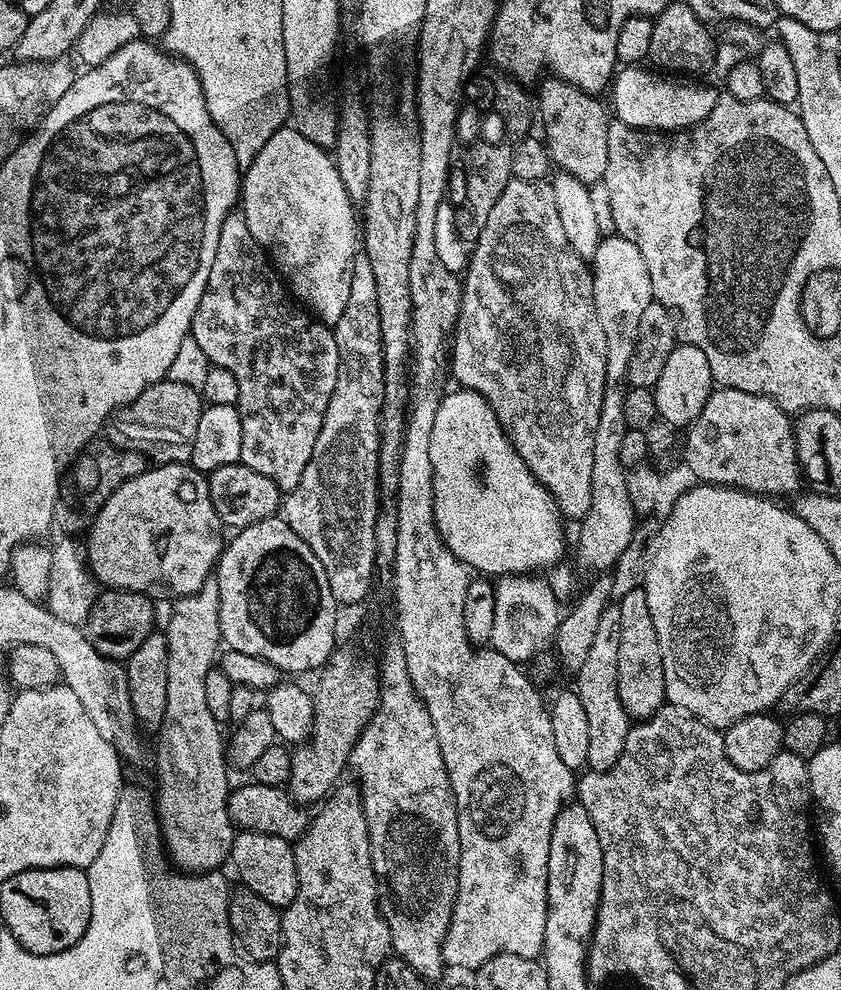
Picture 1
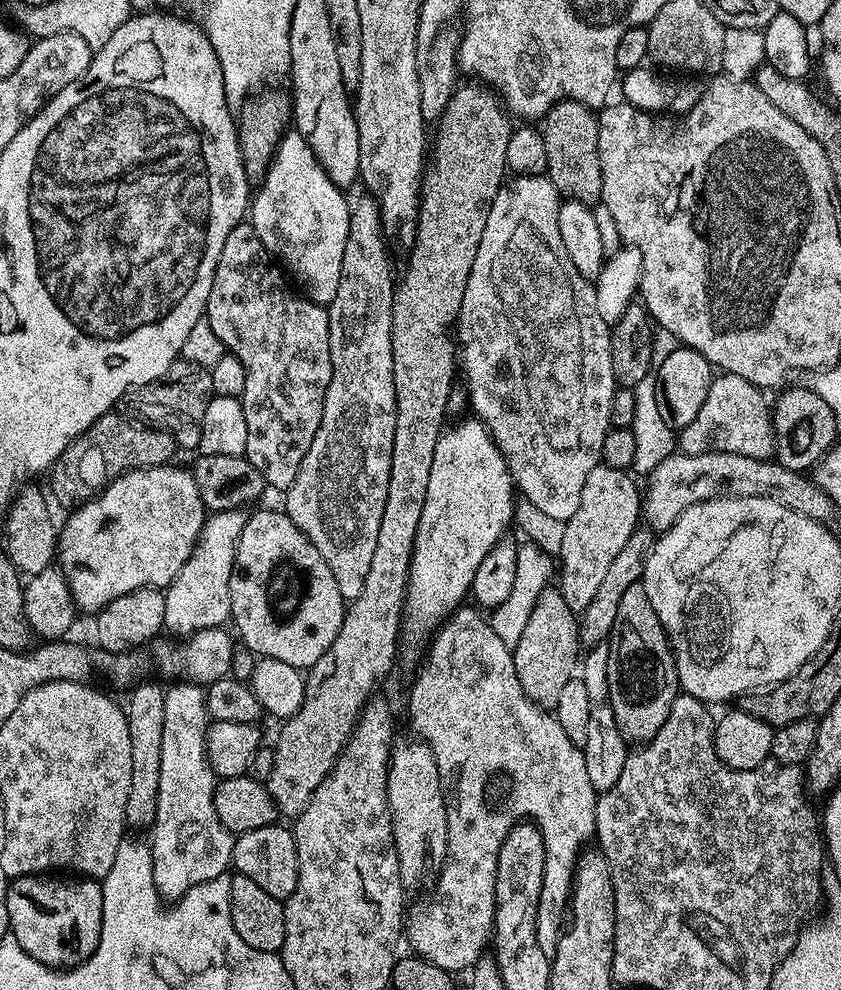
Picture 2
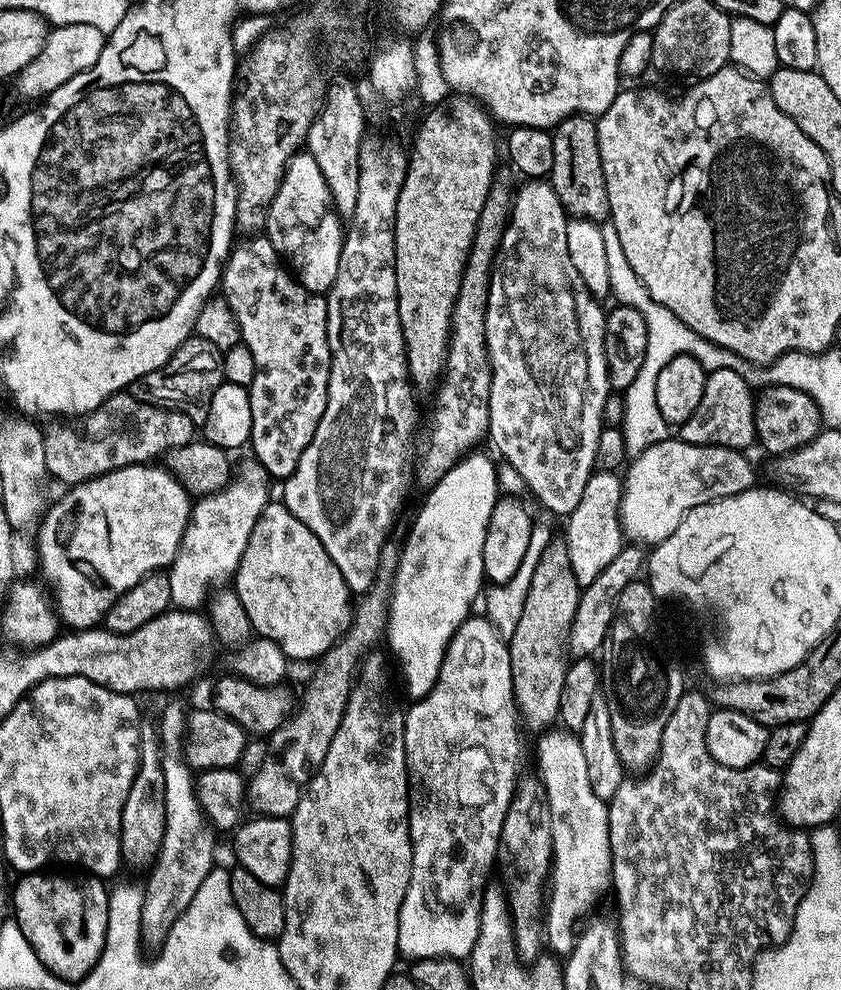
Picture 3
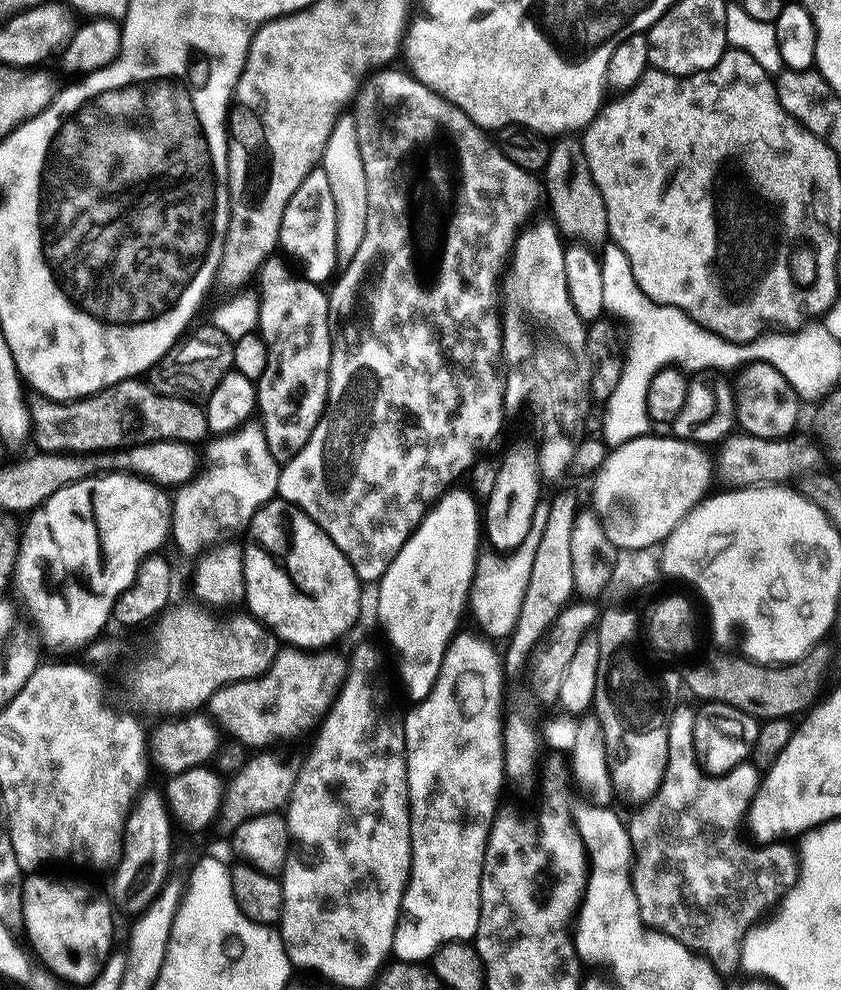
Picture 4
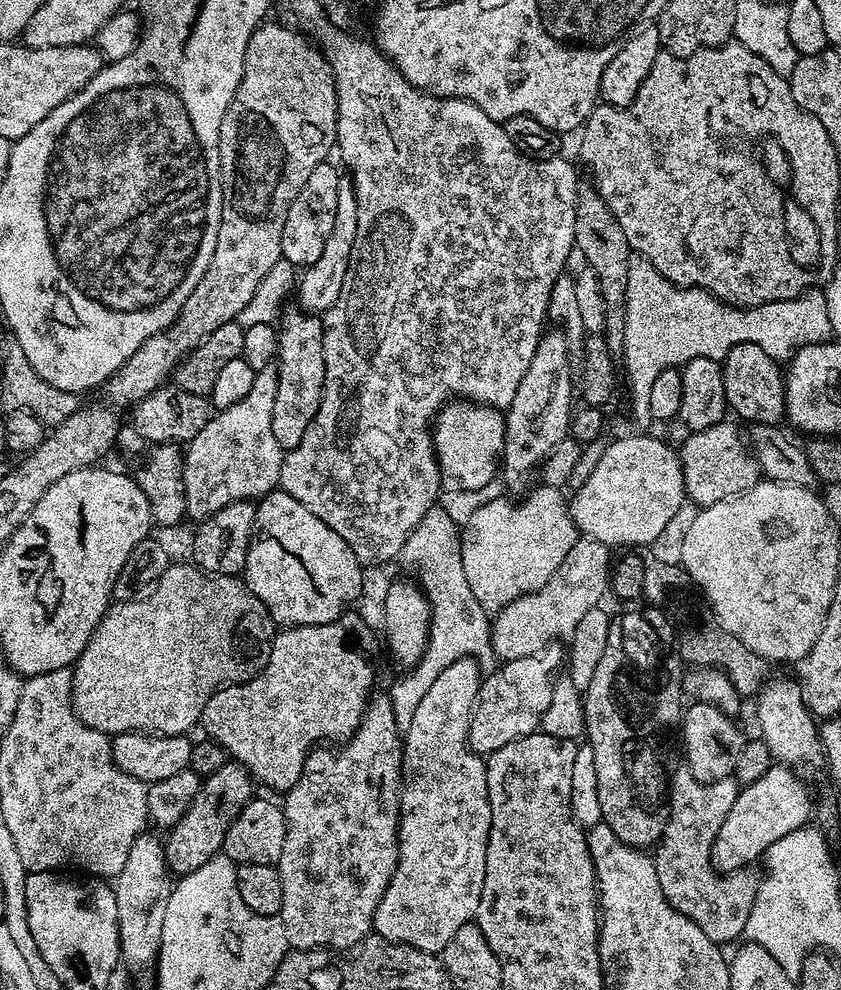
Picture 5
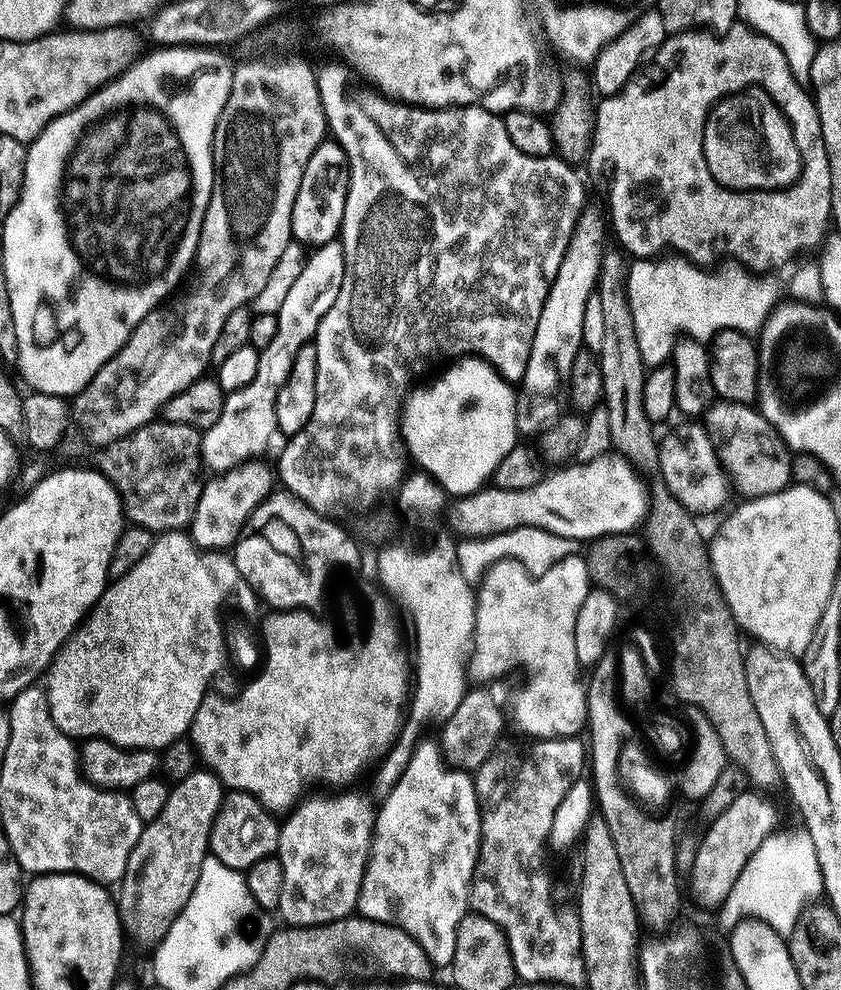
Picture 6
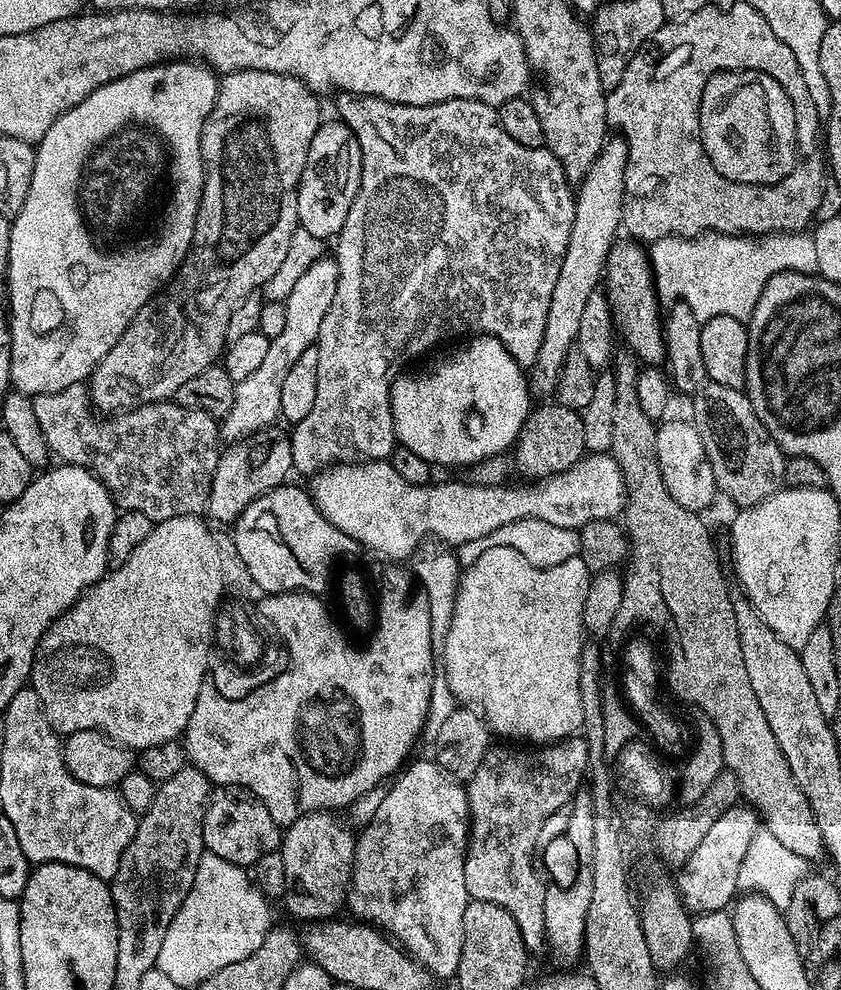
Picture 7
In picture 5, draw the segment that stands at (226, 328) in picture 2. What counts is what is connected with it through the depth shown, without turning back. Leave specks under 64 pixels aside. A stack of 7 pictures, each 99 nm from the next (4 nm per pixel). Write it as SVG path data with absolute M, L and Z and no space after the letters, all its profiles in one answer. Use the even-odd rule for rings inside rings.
M303 310L295 311L285 311L279 321L280 341L274 361L278 374L278 395L274 398L274 438L285 453L294 450L294 446L302 442L302 434L306 434L310 422L314 422L318 406L324 397L326 378L326 358L322 350L323 319Z

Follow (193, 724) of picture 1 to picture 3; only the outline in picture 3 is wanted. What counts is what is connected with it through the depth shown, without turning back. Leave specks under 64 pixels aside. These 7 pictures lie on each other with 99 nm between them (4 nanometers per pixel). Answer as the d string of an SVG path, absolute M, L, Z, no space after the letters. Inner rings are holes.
M255 458L247 459L238 464L224 488L209 496L199 497L193 503L192 517L188 519L180 551L166 572L170 578L170 598L177 609L199 609L209 599L210 589L224 582L219 580L227 576L228 579L235 577L240 567L240 559L246 550L246 542L250 542L256 520L270 502L268 471ZM168 708L160 716L162 761L165 772L165 837L161 850L151 865L148 885L142 889L142 903L138 908L140 939L153 950L159 949L170 934L176 919L190 906L198 886L212 873L216 856L216 836L211 824L204 819L204 811L196 801L193 769L189 768L178 747L186 734L185 709Z

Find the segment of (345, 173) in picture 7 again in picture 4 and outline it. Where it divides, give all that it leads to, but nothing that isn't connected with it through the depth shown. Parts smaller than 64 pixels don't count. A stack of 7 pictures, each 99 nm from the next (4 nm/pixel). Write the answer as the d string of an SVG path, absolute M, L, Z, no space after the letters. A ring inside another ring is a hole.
M317 166L310 170L310 174L306 174L302 186L298 186L290 202L286 202L286 210L282 214L279 247L282 252L284 248L285 257L293 256L300 263L299 271L304 279L323 285L324 280L331 279L330 272L336 267L335 244L334 194L330 194L330 182L326 179L323 167Z

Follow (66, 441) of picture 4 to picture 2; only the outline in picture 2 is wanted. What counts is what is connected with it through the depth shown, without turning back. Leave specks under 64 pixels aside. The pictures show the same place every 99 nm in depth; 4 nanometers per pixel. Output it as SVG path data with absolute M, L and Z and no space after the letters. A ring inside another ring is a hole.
M115 411L98 418L77 440L58 457L50 469L52 476L51 499L67 510L75 509L93 496L104 491L113 480L138 468L158 468L169 463L176 452L176 440L171 431L160 426L143 428Z

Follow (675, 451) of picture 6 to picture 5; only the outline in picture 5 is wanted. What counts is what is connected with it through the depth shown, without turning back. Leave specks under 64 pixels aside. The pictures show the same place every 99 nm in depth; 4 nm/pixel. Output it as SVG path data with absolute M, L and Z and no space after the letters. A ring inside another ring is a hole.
M721 422L706 430L685 435L684 445L679 445L678 455L684 479L684 494L689 501L708 508L723 500L749 492L755 484L761 483L762 473L756 465L749 445L736 433L729 422Z

